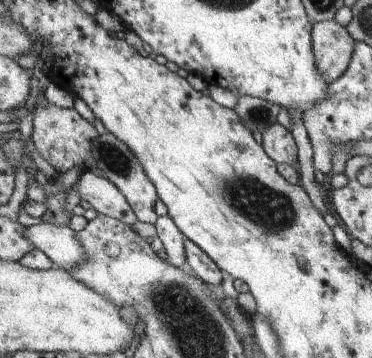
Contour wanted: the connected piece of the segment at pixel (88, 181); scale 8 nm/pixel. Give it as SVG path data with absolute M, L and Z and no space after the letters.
M90 169L83 170L76 181L76 189L80 199L89 203L98 214L112 217L128 226L139 221L120 189L104 176L94 175Z

